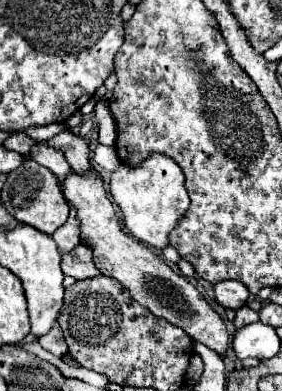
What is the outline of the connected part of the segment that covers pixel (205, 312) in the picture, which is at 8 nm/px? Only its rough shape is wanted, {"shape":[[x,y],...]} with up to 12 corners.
{"shape":[[96,171],[68,175],[94,265],[156,317],[226,357],[200,291],[120,227]]}

